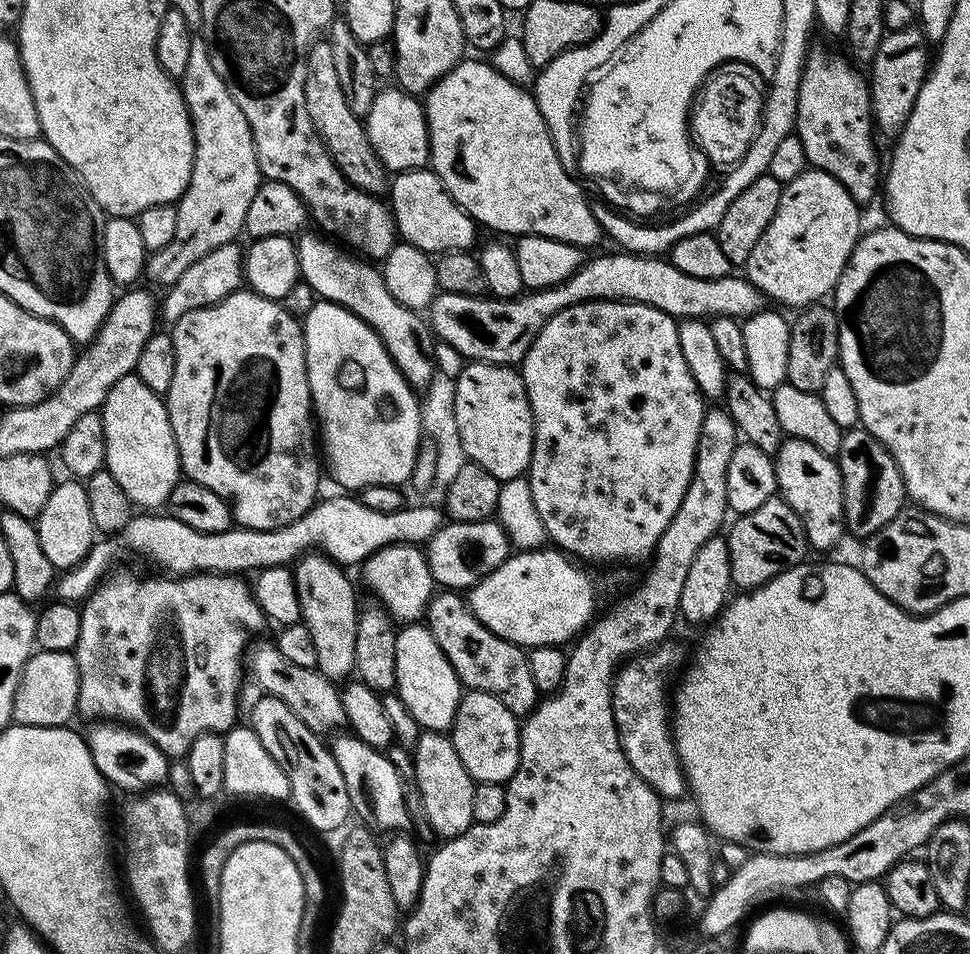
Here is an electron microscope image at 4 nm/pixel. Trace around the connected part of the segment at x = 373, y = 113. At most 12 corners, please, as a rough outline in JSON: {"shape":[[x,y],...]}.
{"shape":[[377,91],[370,146],[389,173],[429,163],[428,123],[413,93]]}

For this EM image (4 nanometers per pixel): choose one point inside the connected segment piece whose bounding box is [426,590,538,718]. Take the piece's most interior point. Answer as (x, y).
(484, 662)

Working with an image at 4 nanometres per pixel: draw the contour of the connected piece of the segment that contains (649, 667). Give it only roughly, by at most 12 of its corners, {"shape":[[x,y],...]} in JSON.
{"shape":[[668,642],[621,664],[612,684],[620,745],[657,796],[686,792],[670,723]]}

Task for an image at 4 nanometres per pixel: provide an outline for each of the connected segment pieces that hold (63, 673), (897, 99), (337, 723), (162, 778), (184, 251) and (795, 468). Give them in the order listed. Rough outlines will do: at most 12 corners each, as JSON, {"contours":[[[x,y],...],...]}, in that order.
{"contours":[[[72,652],[29,656],[12,718],[65,727],[80,703]],[[918,26],[888,32],[870,65],[877,133],[900,135],[930,71]],[[275,643],[250,648],[263,695],[317,734],[347,725],[340,688]],[[96,722],[88,749],[113,789],[167,781],[170,757],[123,722]],[[190,46],[182,91],[194,166],[178,231],[147,257],[178,282],[244,232],[262,183],[250,122]],[[784,439],[779,499],[820,552],[846,536],[839,463]]]}

